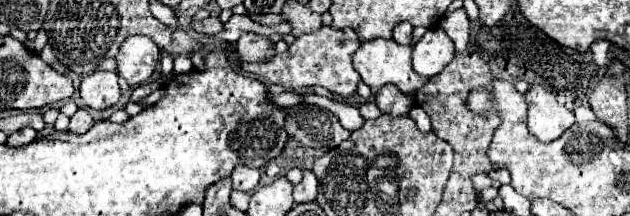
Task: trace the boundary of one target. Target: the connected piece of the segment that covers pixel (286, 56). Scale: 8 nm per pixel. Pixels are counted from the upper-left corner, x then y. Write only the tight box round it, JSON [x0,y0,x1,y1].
[227,26,359,96]

